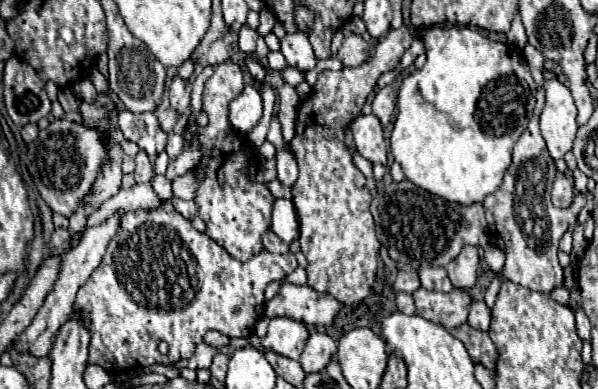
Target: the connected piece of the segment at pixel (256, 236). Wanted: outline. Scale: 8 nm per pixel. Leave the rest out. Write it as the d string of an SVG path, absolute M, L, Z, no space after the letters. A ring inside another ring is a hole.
M232 60L216 66L212 78L208 78L202 98L202 108L208 114L210 122L206 128L184 128L184 140L198 140L202 158L194 166L192 172L204 172L204 184L200 184L200 192L196 192L194 202L198 206L198 216L206 222L206 234L218 242L232 258L246 262L264 250L262 236L270 228L272 204L274 196L268 186L262 182L252 182L244 168L256 172L252 164L258 164L258 152L248 142L248 136L242 136L232 124L228 124L228 104L242 92L242 68Z

